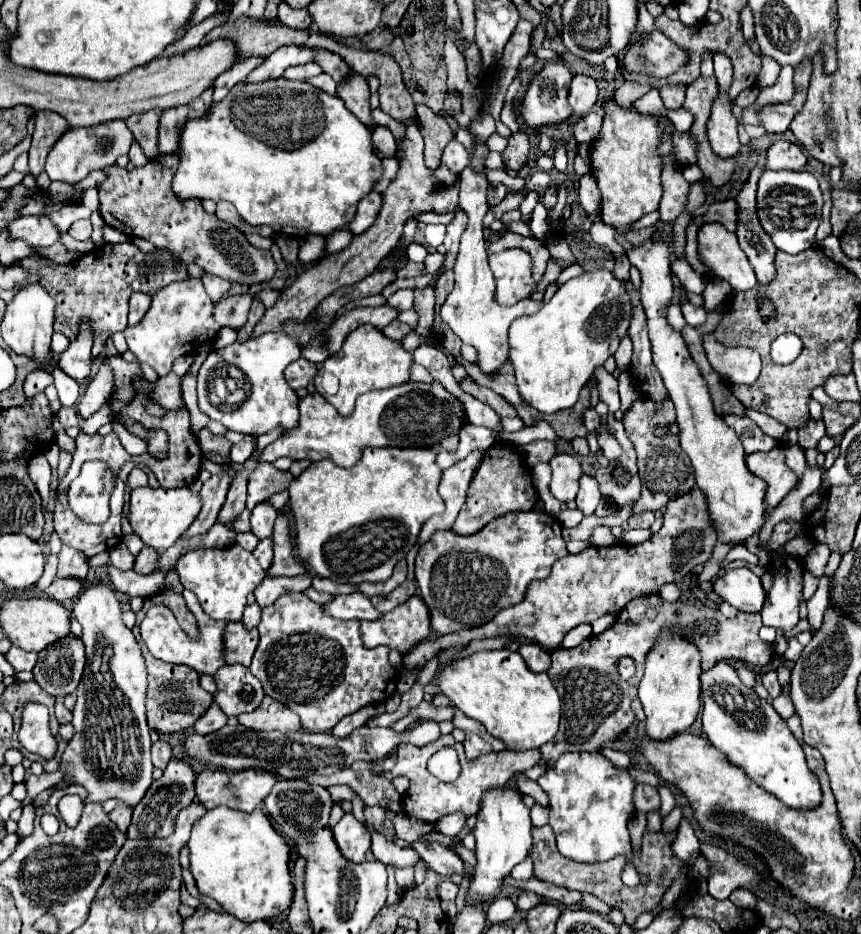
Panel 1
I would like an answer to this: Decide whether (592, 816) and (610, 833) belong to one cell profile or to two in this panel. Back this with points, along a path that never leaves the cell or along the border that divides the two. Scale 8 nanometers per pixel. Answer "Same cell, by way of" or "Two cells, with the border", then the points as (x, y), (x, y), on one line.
Same cell, by way of (599, 828)

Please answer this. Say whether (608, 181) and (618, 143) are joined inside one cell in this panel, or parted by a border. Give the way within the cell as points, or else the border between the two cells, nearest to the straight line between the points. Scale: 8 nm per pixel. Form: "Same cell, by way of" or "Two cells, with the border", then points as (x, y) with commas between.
Same cell, by way of (616, 162)

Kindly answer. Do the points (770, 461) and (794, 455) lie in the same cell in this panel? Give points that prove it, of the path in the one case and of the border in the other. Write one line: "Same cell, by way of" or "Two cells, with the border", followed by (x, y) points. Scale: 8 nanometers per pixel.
Two cells, with the border (784, 447), (785, 464), (787, 465), (787, 468), (790, 468), (797, 475), (799, 482)

